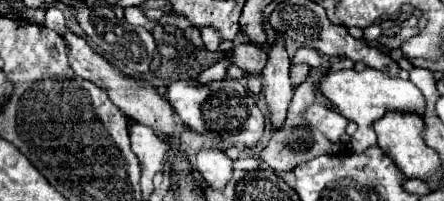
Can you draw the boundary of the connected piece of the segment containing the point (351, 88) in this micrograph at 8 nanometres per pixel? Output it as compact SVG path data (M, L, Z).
M366 68L362 72L358 70L338 70L338 72L328 72L322 82L318 84L318 90L330 100L330 104L334 108L338 108L338 112L356 122L358 130L352 134L352 142L350 142L350 150L354 152L362 152L368 146L376 144L376 134L368 134L368 130L372 128L372 124L376 120L380 120L384 116L384 112L394 110L394 112L416 112L416 114L424 114L426 110L426 102L422 92L410 82L410 80L400 80L400 78L392 78L386 72L380 70L372 70Z

